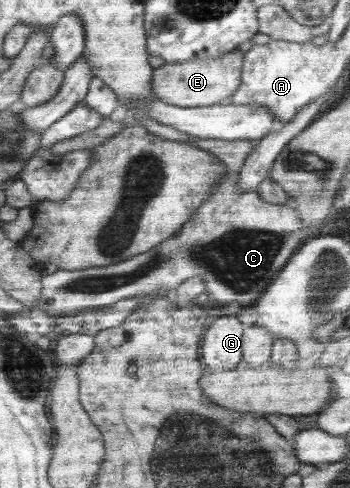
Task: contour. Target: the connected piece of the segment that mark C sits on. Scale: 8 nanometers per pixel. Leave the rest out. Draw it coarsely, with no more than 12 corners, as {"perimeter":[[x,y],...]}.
{"perimeter":[[228,175],[160,245],[43,278],[74,316],[196,276],[211,304],[256,303],[302,245],[289,204]]}

